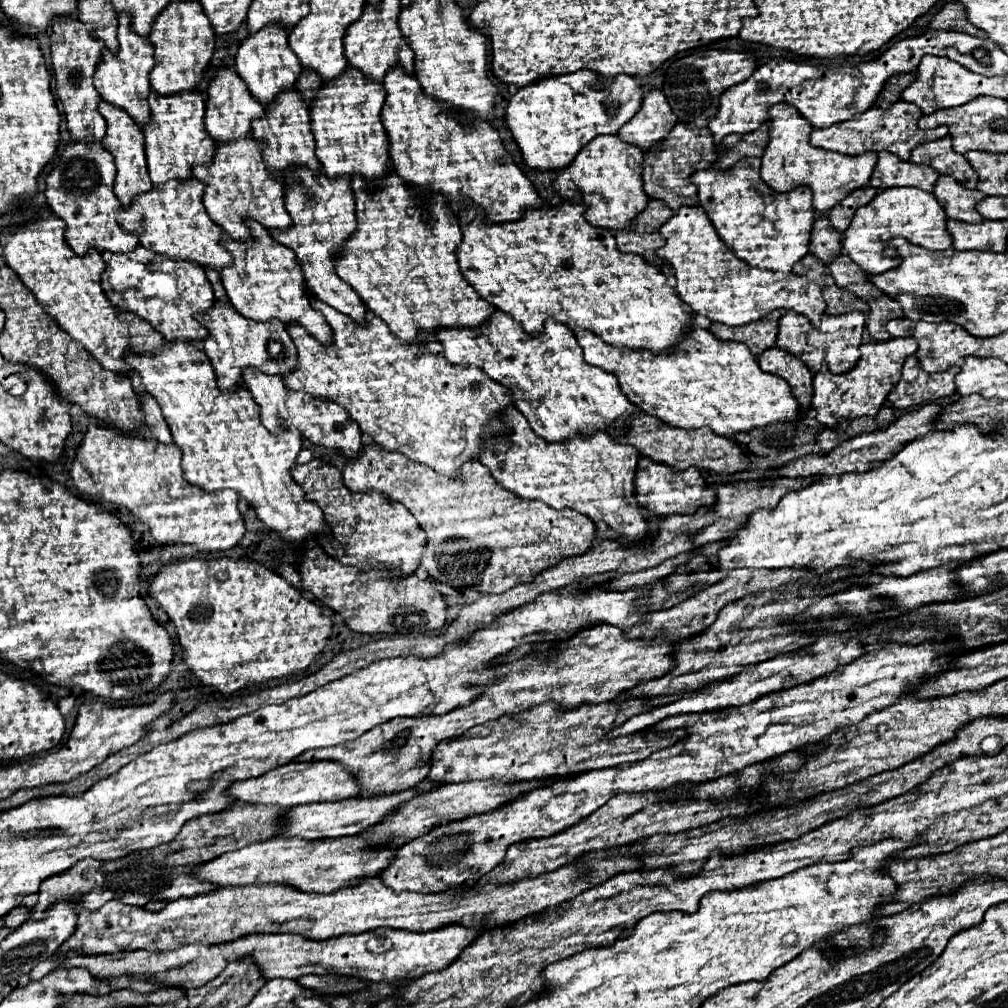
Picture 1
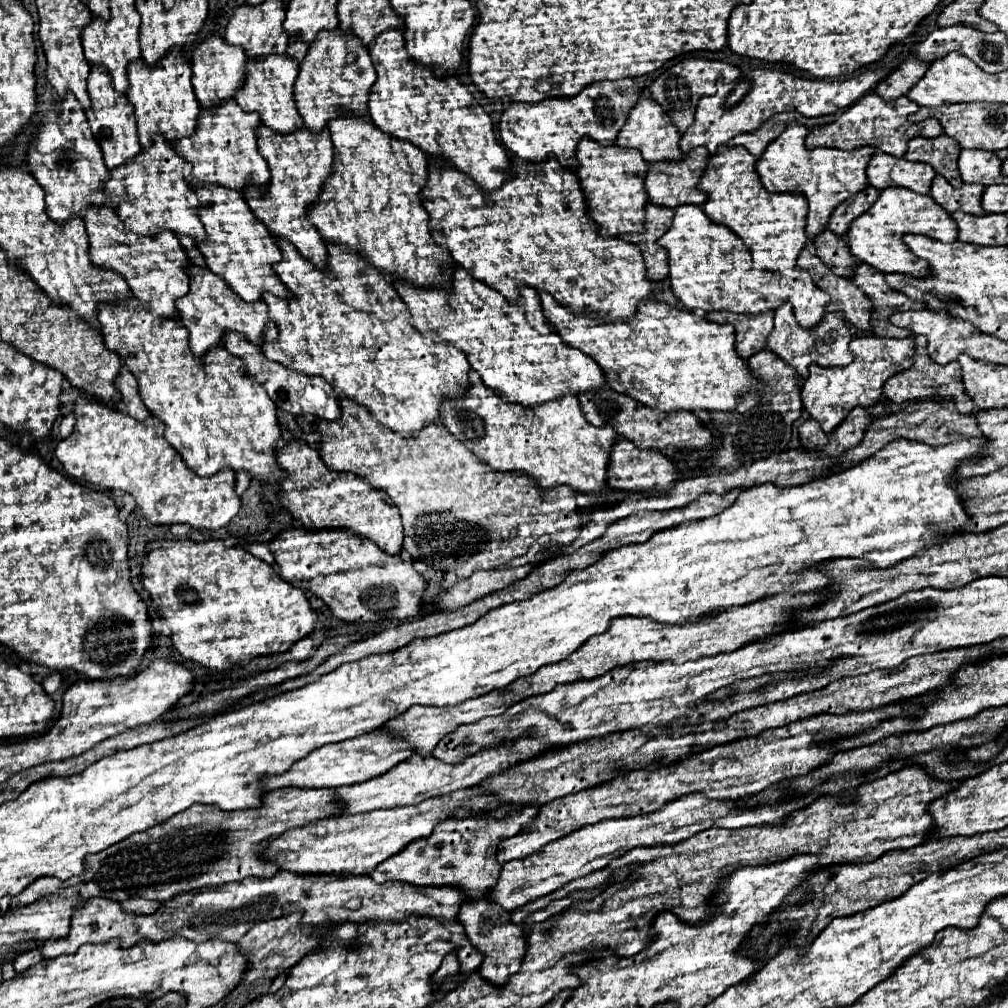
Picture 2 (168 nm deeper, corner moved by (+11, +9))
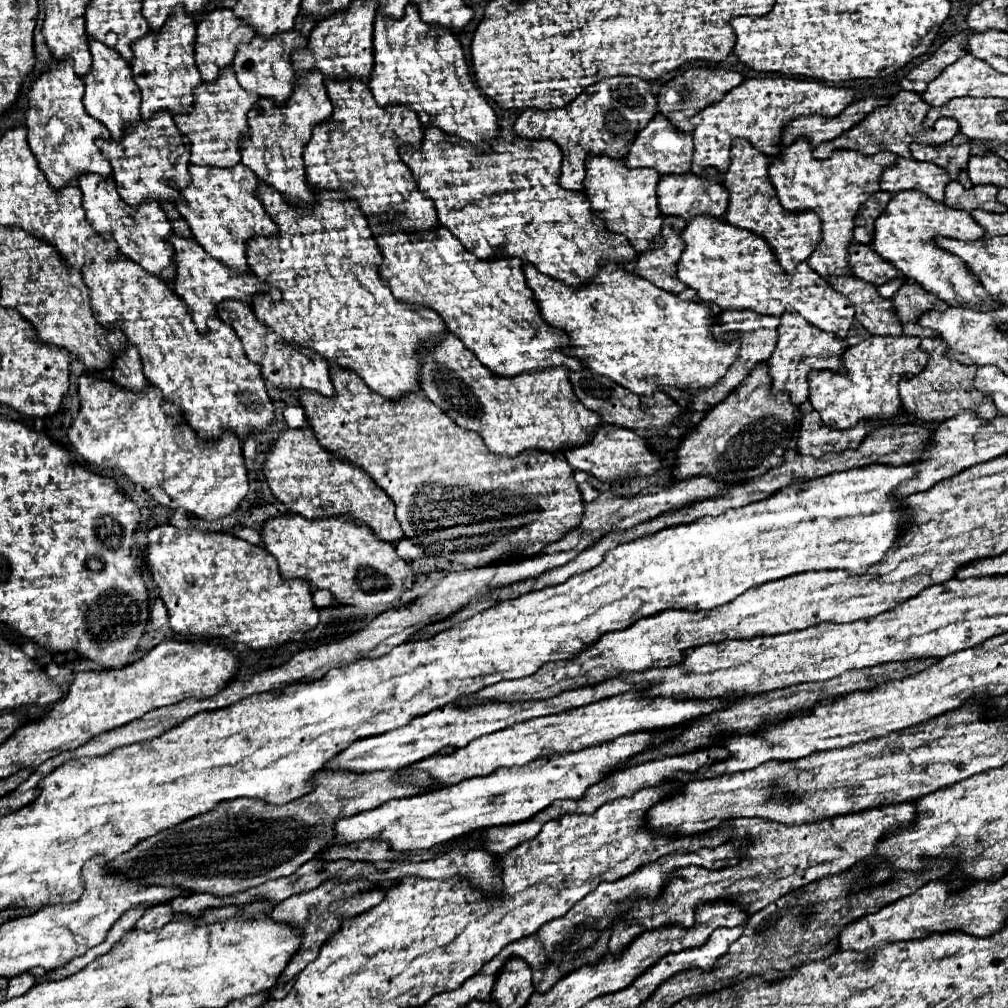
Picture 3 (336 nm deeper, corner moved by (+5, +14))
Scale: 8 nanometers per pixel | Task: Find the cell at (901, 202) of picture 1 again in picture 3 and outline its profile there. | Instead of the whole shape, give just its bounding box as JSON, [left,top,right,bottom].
[870,190,1000,306]

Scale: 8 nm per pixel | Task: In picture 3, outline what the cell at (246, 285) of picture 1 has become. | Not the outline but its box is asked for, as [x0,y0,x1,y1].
[176,164,278,272]

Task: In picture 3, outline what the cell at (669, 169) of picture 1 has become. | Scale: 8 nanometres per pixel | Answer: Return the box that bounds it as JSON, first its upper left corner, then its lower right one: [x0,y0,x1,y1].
[656,168,728,220]

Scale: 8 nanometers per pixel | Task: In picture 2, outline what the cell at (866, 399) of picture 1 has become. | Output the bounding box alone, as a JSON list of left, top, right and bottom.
[802,337,914,433]

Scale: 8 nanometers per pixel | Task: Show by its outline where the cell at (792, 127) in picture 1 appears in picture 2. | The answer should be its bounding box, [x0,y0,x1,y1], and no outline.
[756,123,876,243]

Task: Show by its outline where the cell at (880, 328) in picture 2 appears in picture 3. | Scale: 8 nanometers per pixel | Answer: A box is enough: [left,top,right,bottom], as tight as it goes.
[892,282,948,336]

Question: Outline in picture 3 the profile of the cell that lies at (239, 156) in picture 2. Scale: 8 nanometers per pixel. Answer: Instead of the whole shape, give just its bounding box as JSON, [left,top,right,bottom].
[174,70,260,168]

